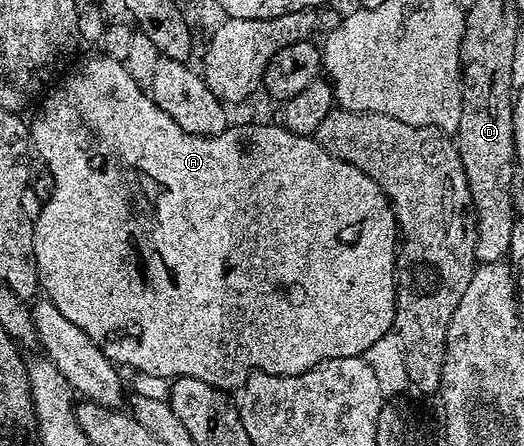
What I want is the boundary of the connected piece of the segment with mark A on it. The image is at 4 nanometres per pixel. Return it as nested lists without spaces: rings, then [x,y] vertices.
[[[98,56],[85,58],[60,85],[52,84],[46,90],[42,100],[38,102],[40,105],[39,110],[35,113],[35,118],[30,118],[29,121],[30,144],[33,146],[34,152],[35,149],[39,152],[40,159],[47,164],[44,165],[46,172],[51,175],[51,196],[42,202],[40,214],[33,220],[35,226],[33,255],[39,272],[39,283],[46,300],[53,302],[57,311],[61,311],[61,315],[65,315],[65,319],[69,319],[69,323],[75,323],[77,327],[81,327],[81,331],[85,331],[85,335],[89,335],[89,339],[93,339],[93,343],[97,343],[97,347],[101,347],[101,351],[109,360],[114,361],[116,366],[128,365],[129,370],[136,373],[144,372],[148,375],[157,375],[168,379],[176,377],[201,379],[201,383],[209,383],[224,391],[238,390],[250,373],[256,371],[269,375],[301,375],[312,369],[313,366],[329,359],[363,357],[369,351],[369,347],[373,347],[373,343],[377,343],[377,339],[381,339],[381,335],[392,332],[395,323],[395,254],[397,252],[395,212],[391,210],[391,202],[383,194],[381,187],[377,187],[377,183],[373,183],[373,179],[369,179],[369,175],[365,175],[347,161],[329,155],[329,151],[325,151],[315,142],[314,136],[297,135],[293,131],[283,128],[279,123],[249,126],[228,124],[227,129],[221,131],[220,134],[190,134],[189,131],[182,130],[174,119],[167,115],[150,95],[144,92],[134,81],[132,75],[126,71],[118,57]]]

